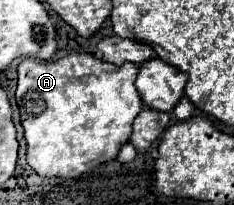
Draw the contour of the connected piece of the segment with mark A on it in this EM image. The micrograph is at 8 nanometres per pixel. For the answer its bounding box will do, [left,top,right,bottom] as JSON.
[16,54,144,178]

